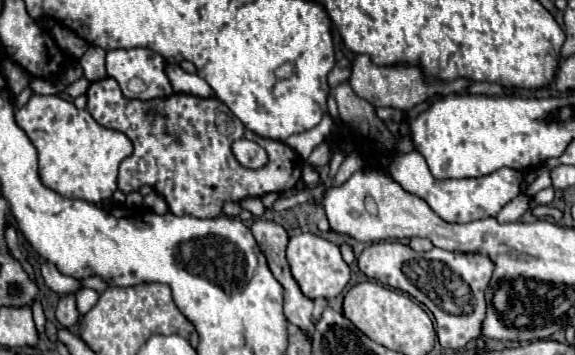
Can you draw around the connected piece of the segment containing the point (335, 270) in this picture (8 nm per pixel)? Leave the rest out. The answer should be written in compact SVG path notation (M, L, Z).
M298 234L294 238L290 238L288 248L286 248L286 258L292 270L294 280L298 282L302 294L306 298L336 298L348 284L350 280L350 268L348 264L342 260L340 248L316 234Z

